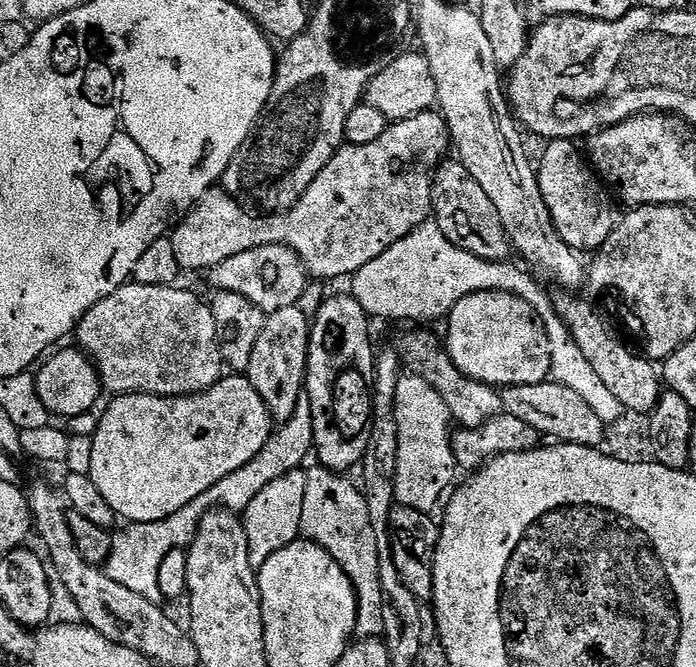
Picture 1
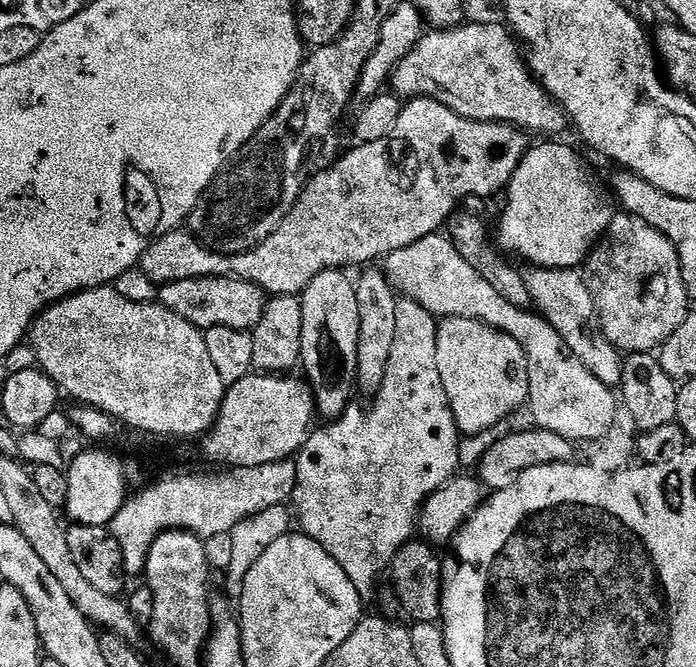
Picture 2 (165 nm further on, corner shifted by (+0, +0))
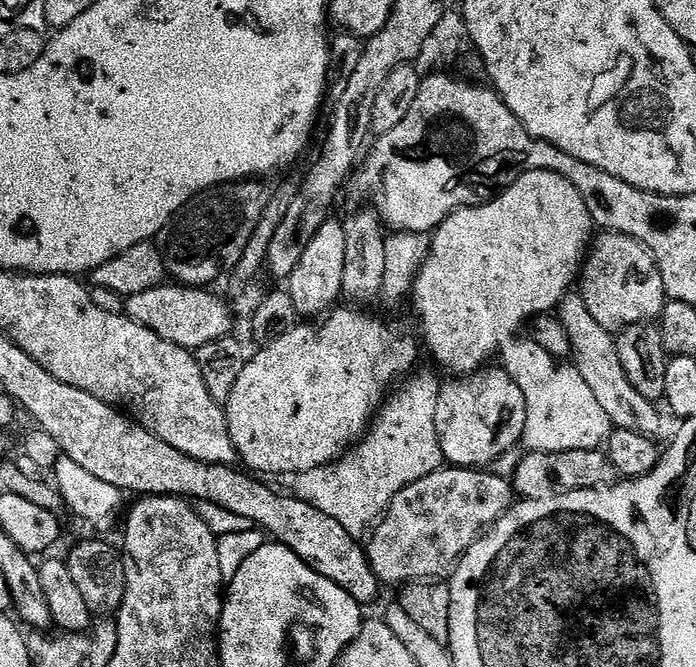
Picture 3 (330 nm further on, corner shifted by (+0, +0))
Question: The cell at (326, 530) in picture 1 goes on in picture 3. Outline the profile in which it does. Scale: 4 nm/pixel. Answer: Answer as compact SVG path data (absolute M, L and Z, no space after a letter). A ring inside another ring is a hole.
M394 392L392 394L396 400L390 395L385 399L359 443L349 448L339 460L323 464L314 470L295 473L294 476L294 481L296 480L294 496L322 510L340 522L347 531L349 528L360 528L360 524L368 520L368 492L360 492L360 488L388 488L388 492L395 492L398 495L396 488L403 490L407 484L418 482L418 478L426 478L426 474L436 471L442 464L440 443L436 433L438 396L432 396L432 400L400 400L400 396ZM384 468L400 468L400 472L384 472Z

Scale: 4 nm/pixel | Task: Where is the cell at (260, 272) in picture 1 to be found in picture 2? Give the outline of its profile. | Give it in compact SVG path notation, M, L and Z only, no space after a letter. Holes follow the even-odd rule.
M203 276L163 285L159 289L158 300L166 310L178 314L178 318L201 330L252 330L263 316L266 294L249 280L237 280L231 276Z

